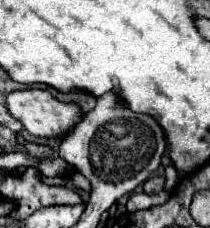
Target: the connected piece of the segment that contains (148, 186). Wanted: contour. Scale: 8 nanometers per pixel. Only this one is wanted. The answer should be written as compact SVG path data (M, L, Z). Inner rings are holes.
M151 176L145 184L143 184L143 192L147 194L157 194L163 190L163 184L165 184L165 178L163 176Z

